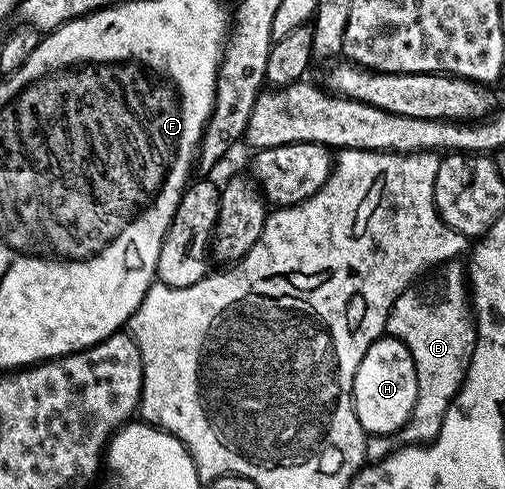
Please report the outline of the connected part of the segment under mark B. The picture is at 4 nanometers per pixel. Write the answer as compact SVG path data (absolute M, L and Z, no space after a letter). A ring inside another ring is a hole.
M455 259L445 262L440 272L442 274L438 277L438 294L434 301L421 301L414 291L407 291L400 294L390 309L386 320L386 333L402 340L411 352L418 390L411 417L398 432L391 434L388 440L381 436L371 436L367 440L367 462L384 459L392 452L392 446L428 445L434 441L444 423L448 407L454 402L454 396L460 391L466 378L478 338L478 328L474 326L474 311L470 304L468 269L461 260Z

